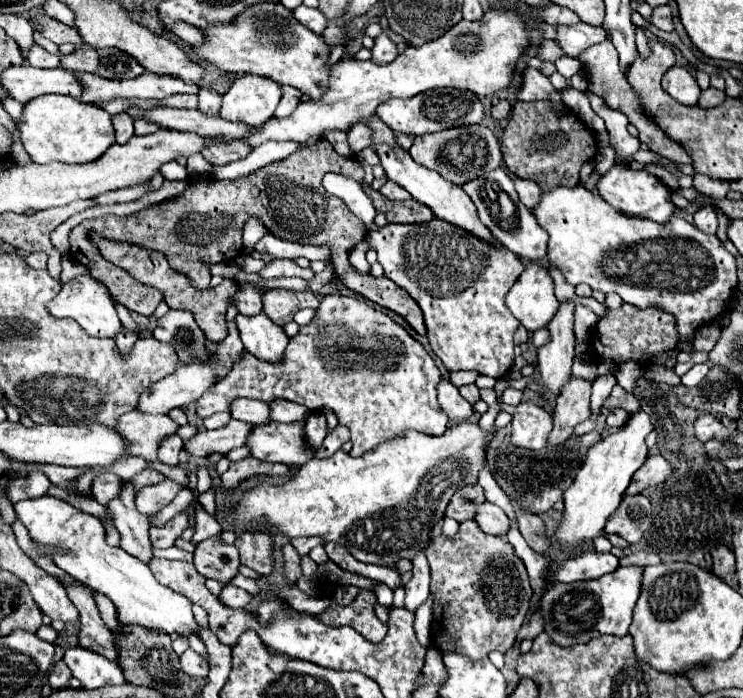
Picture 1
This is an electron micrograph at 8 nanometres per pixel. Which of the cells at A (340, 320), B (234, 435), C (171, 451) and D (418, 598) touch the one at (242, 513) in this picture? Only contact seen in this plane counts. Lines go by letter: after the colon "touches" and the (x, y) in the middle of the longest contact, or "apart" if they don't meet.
A: touches (398, 435)
B: apart
C: apart
D: touches (421, 549)

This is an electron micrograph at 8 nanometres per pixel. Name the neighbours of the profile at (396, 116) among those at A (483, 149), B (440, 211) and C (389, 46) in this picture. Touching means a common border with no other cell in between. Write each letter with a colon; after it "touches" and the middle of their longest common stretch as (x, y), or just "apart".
A: touches (449, 128)
B: touches (385, 123)
C: apart

